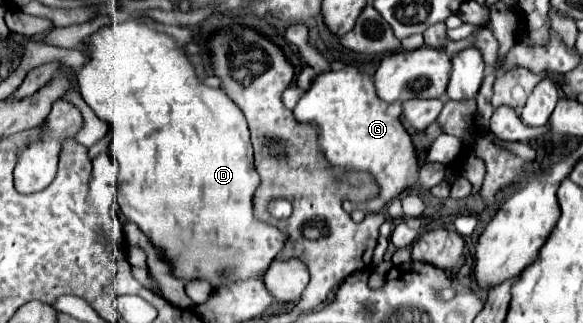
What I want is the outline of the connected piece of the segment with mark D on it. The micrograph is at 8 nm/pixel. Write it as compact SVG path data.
M133 17L133 19L123 21L123 23L105 25L99 31L91 33L87 39L83 39L83 47L87 49L89 59L77 71L77 83L79 83L79 93L81 93L83 101L95 111L95 115L99 119L103 119L111 127L111 157L117 159L117 163L119 163L117 201L121 205L123 225L135 223L153 241L153 245L159 247L167 255L167 259L173 263L177 277L181 277L181 279L207 279L213 287L217 287L223 283L221 273L227 269L231 269L233 279L249 279L249 277L257 277L257 275L265 273L269 263L283 249L287 235L283 231L279 231L277 227L269 227L267 223L261 223L253 217L251 197L253 197L253 191L259 183L259 175L257 175L255 165L253 165L253 149L251 149L251 141L249 141L249 129L245 123L245 115L241 115L241 109L225 95L223 89L207 87L197 77L195 67L187 55L187 45L191 41L193 41L193 31L187 27L143 21L141 17Z

